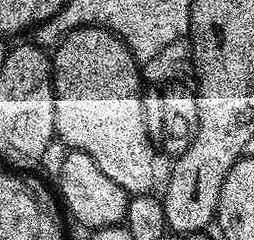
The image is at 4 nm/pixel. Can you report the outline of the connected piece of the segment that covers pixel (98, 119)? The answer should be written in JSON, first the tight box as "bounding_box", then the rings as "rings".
{"bounding_box":[51,25,158,195],"rings":[[[84,25],[81,29],[72,29],[66,37],[61,38],[61,42],[52,50],[51,64],[53,66],[53,94],[55,95],[56,140],[61,141],[69,151],[78,149],[87,155],[91,155],[91,159],[95,159],[99,171],[103,171],[103,175],[109,176],[114,183],[119,183],[119,187],[123,187],[123,191],[127,191],[130,195],[150,192],[154,188],[152,185],[157,181],[158,150],[155,148],[155,142],[148,137],[146,120],[143,115],[141,73],[137,70],[140,69],[139,62],[131,55],[131,51],[114,33],[110,33],[109,30],[100,29],[97,25]]]}

